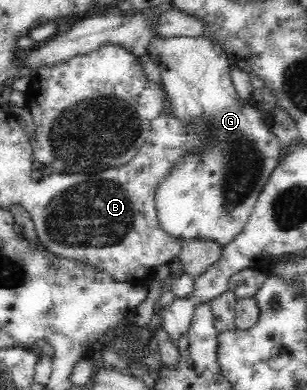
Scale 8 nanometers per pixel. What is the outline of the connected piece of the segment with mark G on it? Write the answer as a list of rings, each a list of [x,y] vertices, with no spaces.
[[[152,37],[146,53],[158,64],[168,113],[181,121],[196,121],[197,130],[202,130],[202,135],[208,139],[200,158],[187,156],[173,166],[159,184],[155,201],[160,224],[172,239],[179,239],[181,243],[186,240],[209,240],[223,249],[247,223],[263,185],[282,160],[283,147],[271,127],[261,121],[256,102],[251,99],[251,103],[247,104],[235,93],[229,58],[219,44],[207,37]]]

